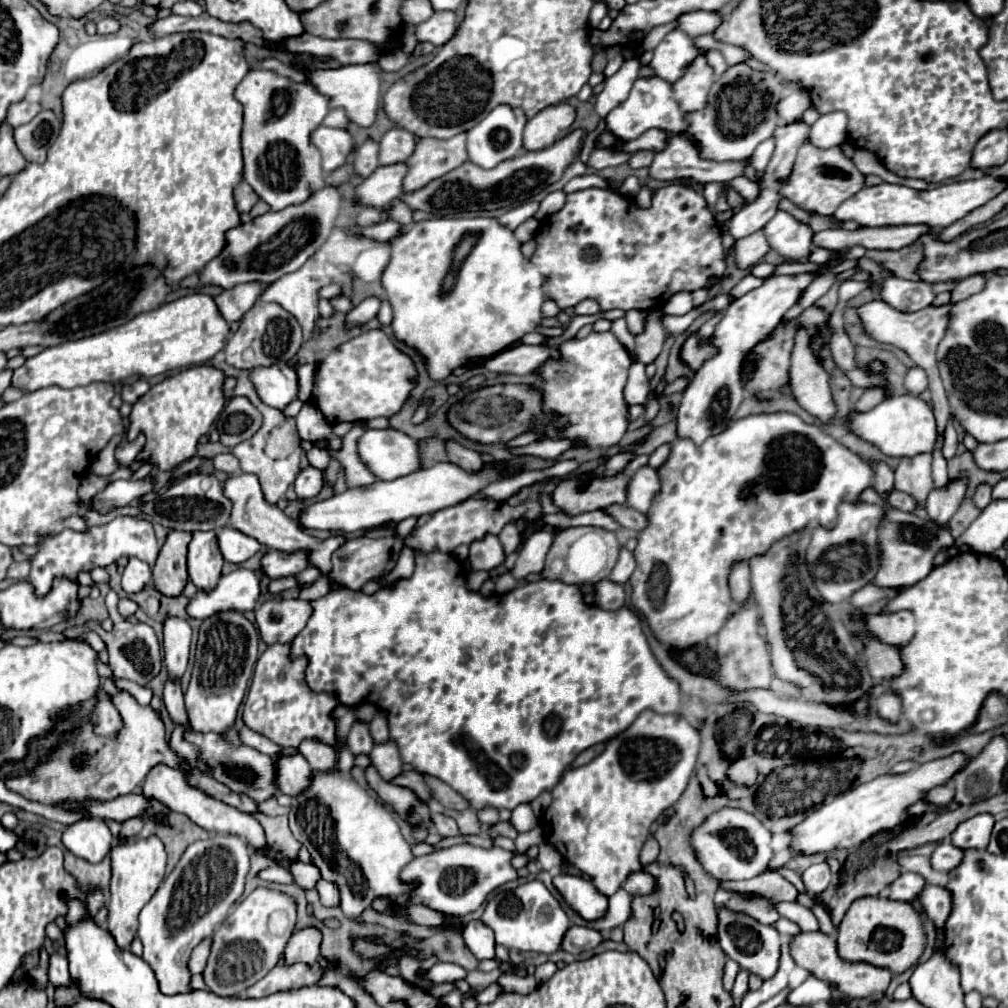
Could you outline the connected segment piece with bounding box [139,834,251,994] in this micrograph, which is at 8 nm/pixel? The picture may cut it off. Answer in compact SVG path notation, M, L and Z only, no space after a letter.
M211 834L211 838L199 840L185 850L175 870L163 880L151 902L141 910L139 938L143 942L143 960L153 968L163 994L181 994L191 990L189 988L191 974L187 974L187 958L201 940L209 938L215 932L215 928L221 926L233 902L237 902L243 896L245 876L249 872L249 856L251 850L243 838L231 834Z

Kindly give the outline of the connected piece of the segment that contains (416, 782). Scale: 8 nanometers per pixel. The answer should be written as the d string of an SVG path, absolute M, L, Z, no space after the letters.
M417 770L401 772L401 774L399 774L399 776L395 776L391 782L393 782L393 784L397 784L397 786L405 786L405 788L415 790L415 794L419 794L419 798L421 798L421 800L429 800L427 784L423 782L423 774L419 774Z

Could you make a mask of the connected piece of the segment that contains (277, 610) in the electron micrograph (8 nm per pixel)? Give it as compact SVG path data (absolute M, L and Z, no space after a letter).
M273 598L257 606L257 628L267 646L277 642L291 642L313 614L311 602L301 598Z

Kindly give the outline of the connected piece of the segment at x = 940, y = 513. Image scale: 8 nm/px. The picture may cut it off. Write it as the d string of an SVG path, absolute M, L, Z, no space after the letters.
M965 478L949 482L947 490L931 490L927 500L923 502L929 518L937 524L947 524L949 518L961 506L961 502L965 498L965 490L967 490L967 480Z

